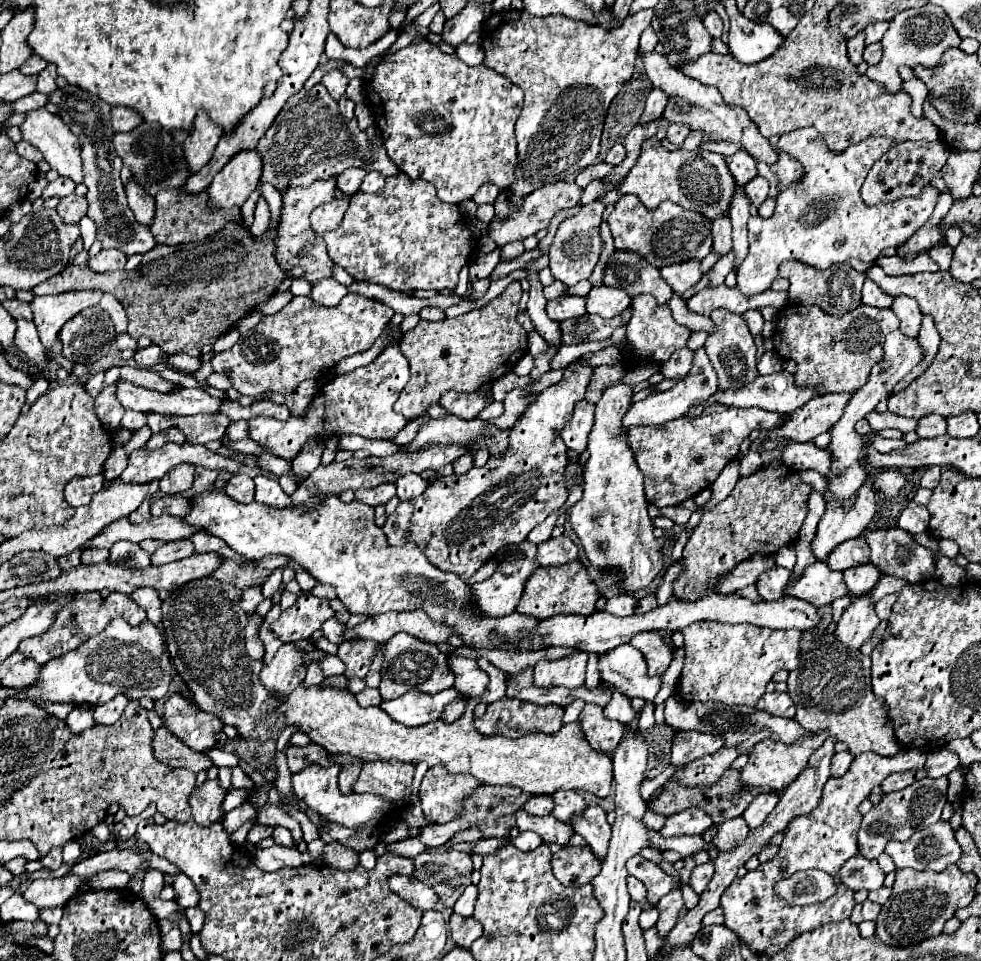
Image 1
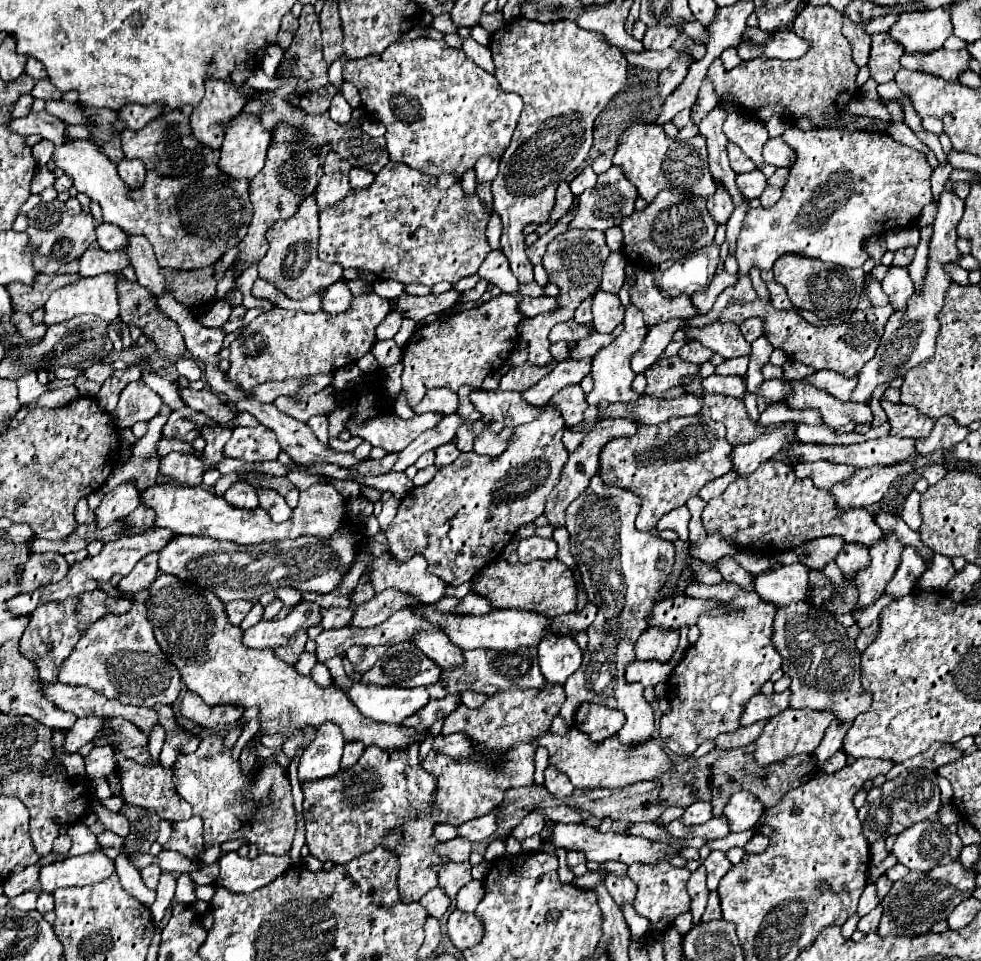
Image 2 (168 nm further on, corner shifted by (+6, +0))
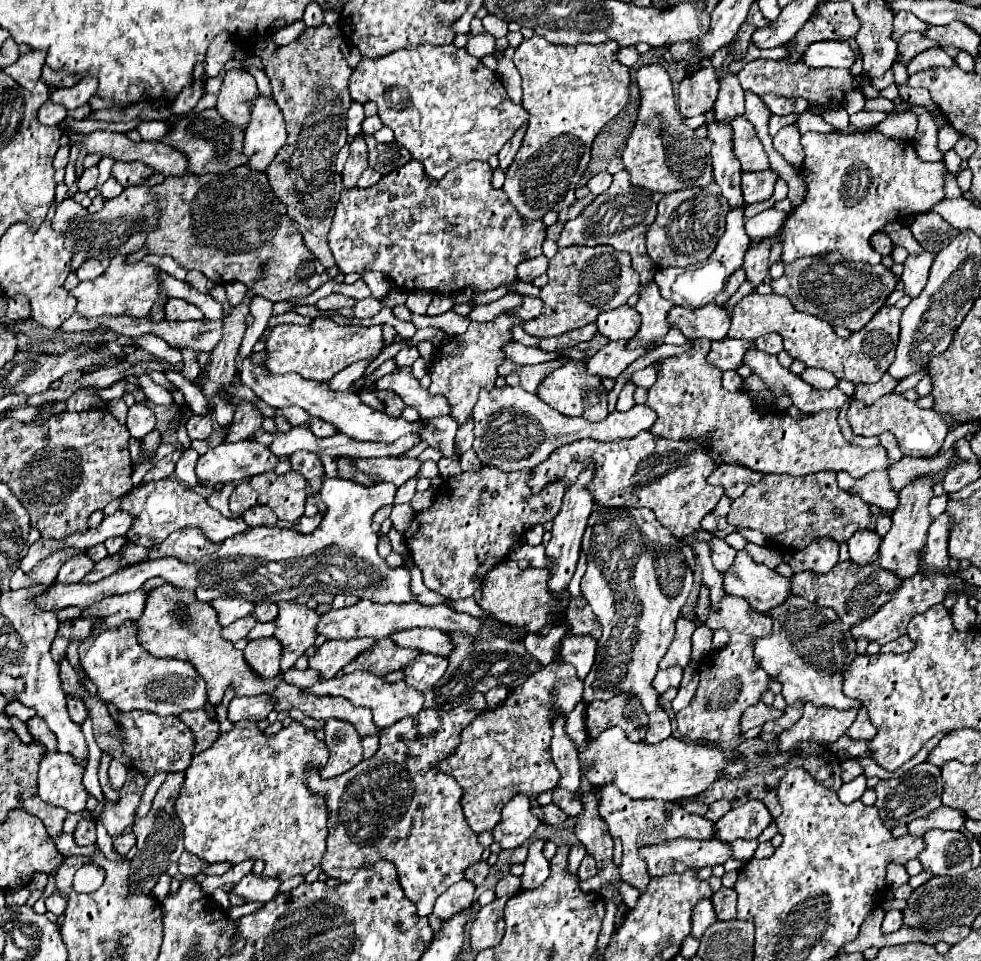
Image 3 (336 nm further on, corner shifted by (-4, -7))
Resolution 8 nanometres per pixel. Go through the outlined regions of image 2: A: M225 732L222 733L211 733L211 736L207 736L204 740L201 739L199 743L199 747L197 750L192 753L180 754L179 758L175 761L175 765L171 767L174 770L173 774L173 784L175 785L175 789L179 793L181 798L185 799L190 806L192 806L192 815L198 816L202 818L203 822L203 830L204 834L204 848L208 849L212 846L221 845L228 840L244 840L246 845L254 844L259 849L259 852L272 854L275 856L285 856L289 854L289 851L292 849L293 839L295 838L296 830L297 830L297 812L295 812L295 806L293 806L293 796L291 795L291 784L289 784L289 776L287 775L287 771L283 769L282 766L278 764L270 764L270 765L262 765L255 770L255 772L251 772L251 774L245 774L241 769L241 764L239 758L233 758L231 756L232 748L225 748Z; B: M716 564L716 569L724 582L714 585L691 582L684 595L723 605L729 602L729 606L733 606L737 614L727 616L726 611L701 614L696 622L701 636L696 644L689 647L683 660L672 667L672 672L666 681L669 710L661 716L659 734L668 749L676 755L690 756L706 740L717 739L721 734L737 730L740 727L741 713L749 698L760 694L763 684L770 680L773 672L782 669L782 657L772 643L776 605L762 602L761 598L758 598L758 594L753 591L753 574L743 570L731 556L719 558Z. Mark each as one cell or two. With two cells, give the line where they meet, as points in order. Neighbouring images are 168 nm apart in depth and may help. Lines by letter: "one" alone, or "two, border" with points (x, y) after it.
A: one
B: two, border (724, 581), (731, 581), (743, 589), (754, 591)

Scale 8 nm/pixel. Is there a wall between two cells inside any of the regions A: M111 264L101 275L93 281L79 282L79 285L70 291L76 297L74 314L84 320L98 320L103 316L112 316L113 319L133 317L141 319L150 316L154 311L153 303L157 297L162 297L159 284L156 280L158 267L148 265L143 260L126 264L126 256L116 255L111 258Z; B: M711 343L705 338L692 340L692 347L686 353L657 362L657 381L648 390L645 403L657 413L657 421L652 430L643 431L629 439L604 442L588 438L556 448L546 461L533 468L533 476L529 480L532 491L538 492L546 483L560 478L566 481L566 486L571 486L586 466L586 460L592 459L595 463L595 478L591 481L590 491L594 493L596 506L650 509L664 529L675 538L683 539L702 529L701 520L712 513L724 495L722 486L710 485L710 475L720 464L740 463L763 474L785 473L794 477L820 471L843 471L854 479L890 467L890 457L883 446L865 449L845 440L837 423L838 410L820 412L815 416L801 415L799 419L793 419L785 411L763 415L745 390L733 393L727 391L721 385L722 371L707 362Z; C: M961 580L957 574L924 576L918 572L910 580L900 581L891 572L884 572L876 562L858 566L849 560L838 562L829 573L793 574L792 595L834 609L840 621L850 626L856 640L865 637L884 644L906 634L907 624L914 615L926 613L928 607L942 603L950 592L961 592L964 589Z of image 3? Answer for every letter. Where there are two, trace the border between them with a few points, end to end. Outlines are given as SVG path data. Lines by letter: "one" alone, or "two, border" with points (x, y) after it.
A: one
B: two, border (652, 430), (656, 435), (675, 439), (702, 437), (709, 433), (713, 438), (719, 464)
C: two, border (902, 581), (886, 601), (868, 616), (850, 626)

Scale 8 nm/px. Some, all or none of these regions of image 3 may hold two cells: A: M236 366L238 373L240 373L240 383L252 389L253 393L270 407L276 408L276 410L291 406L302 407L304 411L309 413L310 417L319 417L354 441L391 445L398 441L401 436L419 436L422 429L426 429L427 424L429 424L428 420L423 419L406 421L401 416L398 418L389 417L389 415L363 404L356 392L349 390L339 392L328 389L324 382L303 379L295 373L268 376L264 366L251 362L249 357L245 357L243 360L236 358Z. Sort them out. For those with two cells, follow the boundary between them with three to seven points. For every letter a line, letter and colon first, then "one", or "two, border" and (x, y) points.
A: one

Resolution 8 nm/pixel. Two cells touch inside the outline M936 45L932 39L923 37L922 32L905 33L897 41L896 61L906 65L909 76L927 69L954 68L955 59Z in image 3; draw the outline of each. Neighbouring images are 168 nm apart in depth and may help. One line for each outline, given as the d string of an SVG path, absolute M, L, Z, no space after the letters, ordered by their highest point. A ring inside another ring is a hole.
M922 32L905 33L901 35L897 41L898 57L896 61L907 66L913 57L916 57L916 55L919 55L922 51L936 45L937 43L935 43L932 39L923 37Z
M933 46L913 57L907 64L906 70L910 76L918 71L925 71L927 69L952 69L955 65L955 59L952 59L948 53L945 53L944 48Z

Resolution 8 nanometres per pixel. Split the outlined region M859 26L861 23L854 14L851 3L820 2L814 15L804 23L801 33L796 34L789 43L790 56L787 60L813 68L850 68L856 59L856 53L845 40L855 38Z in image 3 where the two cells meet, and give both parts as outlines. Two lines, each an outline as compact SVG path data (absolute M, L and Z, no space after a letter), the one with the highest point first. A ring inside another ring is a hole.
M820 2L816 12L804 23L801 33L792 38L788 47L790 63L800 62L804 49L811 43L855 38L861 23L849 2Z
M825 40L809 44L800 58L806 67L850 68L856 53L845 41Z

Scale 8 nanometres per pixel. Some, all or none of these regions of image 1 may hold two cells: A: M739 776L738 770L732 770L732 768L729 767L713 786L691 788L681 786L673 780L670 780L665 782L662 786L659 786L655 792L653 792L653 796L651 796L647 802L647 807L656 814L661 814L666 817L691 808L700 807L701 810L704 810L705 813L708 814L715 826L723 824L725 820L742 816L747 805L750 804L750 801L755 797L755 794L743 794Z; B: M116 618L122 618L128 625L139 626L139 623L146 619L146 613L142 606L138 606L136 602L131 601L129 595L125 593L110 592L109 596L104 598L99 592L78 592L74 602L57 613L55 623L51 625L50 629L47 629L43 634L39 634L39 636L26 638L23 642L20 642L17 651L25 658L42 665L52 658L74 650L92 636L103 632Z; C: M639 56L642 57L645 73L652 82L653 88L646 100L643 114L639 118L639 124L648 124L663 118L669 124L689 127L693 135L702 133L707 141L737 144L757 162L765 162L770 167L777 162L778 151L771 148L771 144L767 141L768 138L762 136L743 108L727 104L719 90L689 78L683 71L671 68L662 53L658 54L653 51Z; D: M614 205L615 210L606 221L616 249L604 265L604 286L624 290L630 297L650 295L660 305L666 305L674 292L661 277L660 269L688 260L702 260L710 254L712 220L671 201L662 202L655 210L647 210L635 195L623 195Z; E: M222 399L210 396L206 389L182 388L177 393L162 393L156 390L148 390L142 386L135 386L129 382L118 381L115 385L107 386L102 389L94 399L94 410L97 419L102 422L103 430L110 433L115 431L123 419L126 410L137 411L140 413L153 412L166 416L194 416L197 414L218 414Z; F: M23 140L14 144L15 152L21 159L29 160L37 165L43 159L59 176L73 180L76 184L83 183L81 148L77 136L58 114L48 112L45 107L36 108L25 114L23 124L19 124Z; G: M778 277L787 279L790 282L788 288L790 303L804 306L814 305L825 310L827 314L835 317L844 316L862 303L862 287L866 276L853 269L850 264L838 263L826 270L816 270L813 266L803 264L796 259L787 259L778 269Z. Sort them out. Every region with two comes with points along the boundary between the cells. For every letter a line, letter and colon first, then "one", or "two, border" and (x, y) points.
A: one
B: one
C: two, border (653, 89), (660, 89), (667, 97), (661, 114), (662, 117)
D: two, border (616, 249), (626, 248), (639, 253), (659, 269)
E: two, border (115, 384), (115, 399), (125, 410)
F: two, border (23, 140), (34, 145), (44, 158)
G: one

